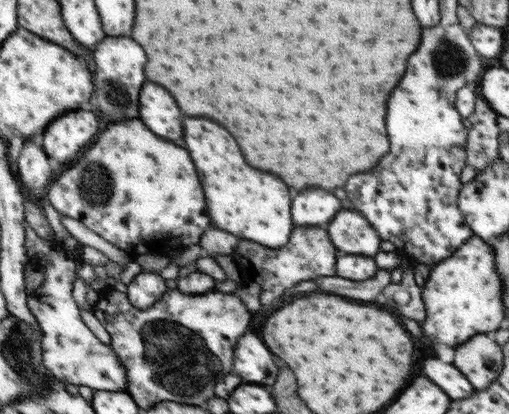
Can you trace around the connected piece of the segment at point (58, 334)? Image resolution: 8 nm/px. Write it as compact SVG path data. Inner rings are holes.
M52 251L49 259L50 266L56 270L58 276L56 274L54 276L46 276L43 286L34 291L29 298L30 308L43 326L43 347L46 366L54 372L54 376L58 376L62 382L68 382L71 385L90 387L94 391L108 390L111 392L120 392L120 390L126 390L128 392L128 386L130 386L128 369L124 366L119 353L116 352L112 344L104 344L90 330L90 326L82 318L80 305L78 305L76 298L74 298L74 282L76 282L76 278L80 274L80 256L76 252Z

